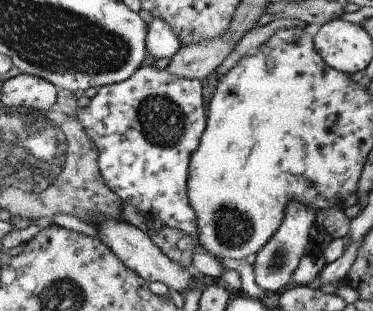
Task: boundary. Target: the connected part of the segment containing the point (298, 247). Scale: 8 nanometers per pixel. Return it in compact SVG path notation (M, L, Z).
M288 202L286 213L280 228L275 236L268 240L267 244L254 255L251 260L253 264L256 285L264 292L282 294L292 284L294 272L303 262L304 252L307 251L310 230L315 225L316 212L300 202Z

